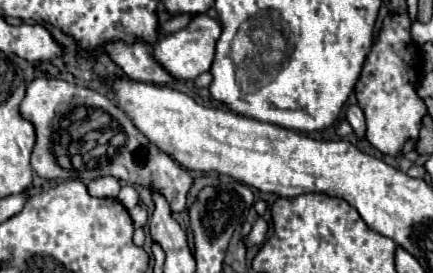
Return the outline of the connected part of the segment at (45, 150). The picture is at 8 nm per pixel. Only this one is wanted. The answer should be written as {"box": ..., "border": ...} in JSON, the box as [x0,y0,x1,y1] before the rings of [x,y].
{"box":[20,77,194,211],"border":[[[40,77],[28,85],[20,113],[36,127],[32,169],[40,177],[92,181],[112,175],[130,185],[158,185],[172,211],[184,211],[186,195],[194,183],[190,171],[146,139],[134,121],[106,95],[60,79]]]}

